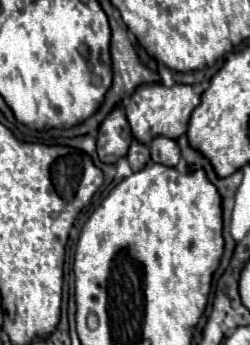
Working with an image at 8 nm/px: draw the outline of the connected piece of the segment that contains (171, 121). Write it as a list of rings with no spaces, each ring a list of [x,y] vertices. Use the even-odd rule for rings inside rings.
[[[143,83],[135,93],[127,99],[123,99],[123,107],[133,131],[133,137],[141,143],[149,143],[157,135],[165,135],[171,139],[177,139],[187,131],[189,119],[193,109],[199,105],[201,95],[193,91],[193,85],[175,83],[173,87],[165,87],[163,83]]]

